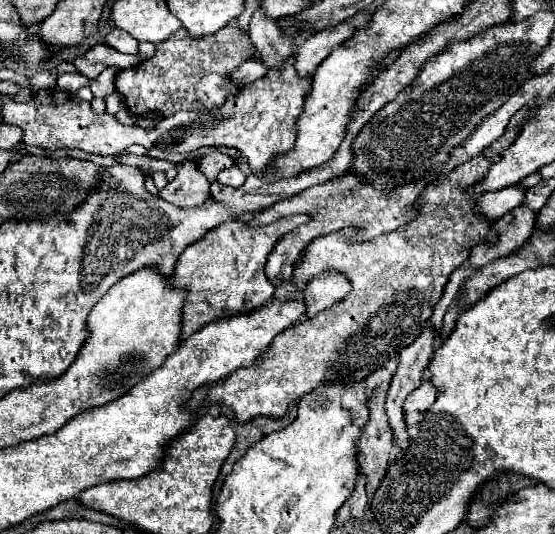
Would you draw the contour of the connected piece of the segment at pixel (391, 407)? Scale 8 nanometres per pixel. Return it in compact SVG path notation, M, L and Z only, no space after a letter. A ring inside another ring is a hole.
M430 326L428 330L424 330L420 334L420 338L416 342L406 346L400 352L400 364L390 382L390 390L388 390L388 398L386 398L386 414L390 418L394 438L402 450L408 448L408 440L410 440L410 436L406 432L402 402L412 390L416 390L420 386L422 372L428 368L432 350L434 350L434 342L440 340L440 336L442 336L442 332Z

